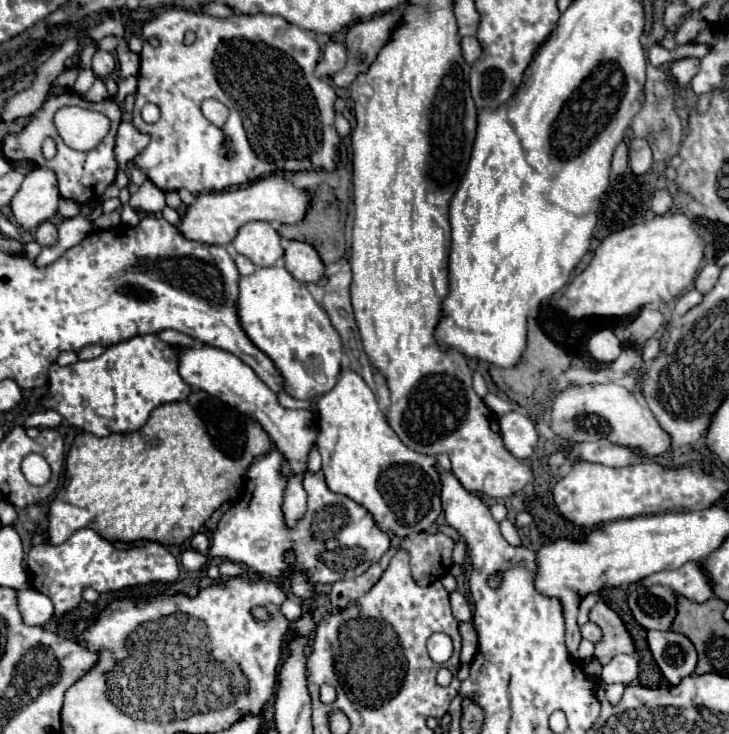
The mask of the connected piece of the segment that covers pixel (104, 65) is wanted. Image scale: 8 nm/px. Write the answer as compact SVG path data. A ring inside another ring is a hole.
M97 50L93 56L93 72L99 78L107 78L109 74L113 74L113 70L115 70L115 58L109 52Z

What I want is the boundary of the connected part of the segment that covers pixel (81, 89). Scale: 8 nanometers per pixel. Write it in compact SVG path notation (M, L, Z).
M77 64L77 68L79 68L79 76L77 76L77 82L73 86L73 92L83 96L91 88L91 84L95 82L95 74L91 74L89 68L81 68L79 64Z

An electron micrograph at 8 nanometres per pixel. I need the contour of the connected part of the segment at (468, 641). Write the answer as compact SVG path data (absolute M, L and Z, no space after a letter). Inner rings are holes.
M459 624L459 632L463 638L463 648L461 648L461 664L469 664L477 652L477 634L473 624Z

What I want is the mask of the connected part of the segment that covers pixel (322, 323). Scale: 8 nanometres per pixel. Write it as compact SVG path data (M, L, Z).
M271 266L271 268L257 268L249 276L241 276L239 280L239 298L237 298L237 316L241 320L241 328L251 340L253 346L257 346L263 354L267 354L275 368L279 370L283 378L283 390L297 400L313 400L325 392L329 392L339 376L341 370L341 356L343 356L343 344L333 328L327 312L315 302L311 292L307 290L307 284L295 280L287 268L283 266Z

